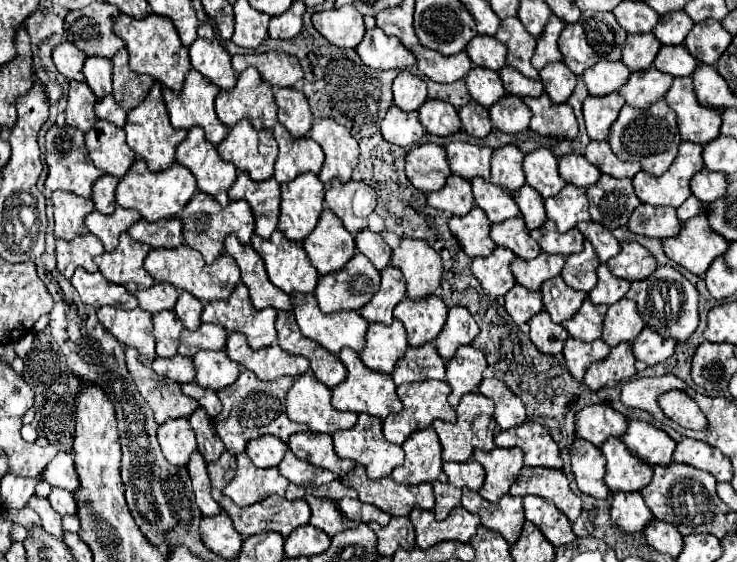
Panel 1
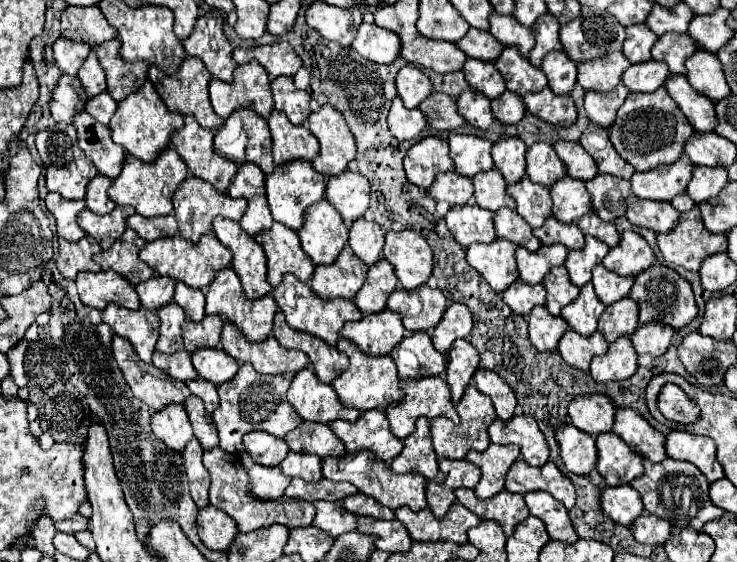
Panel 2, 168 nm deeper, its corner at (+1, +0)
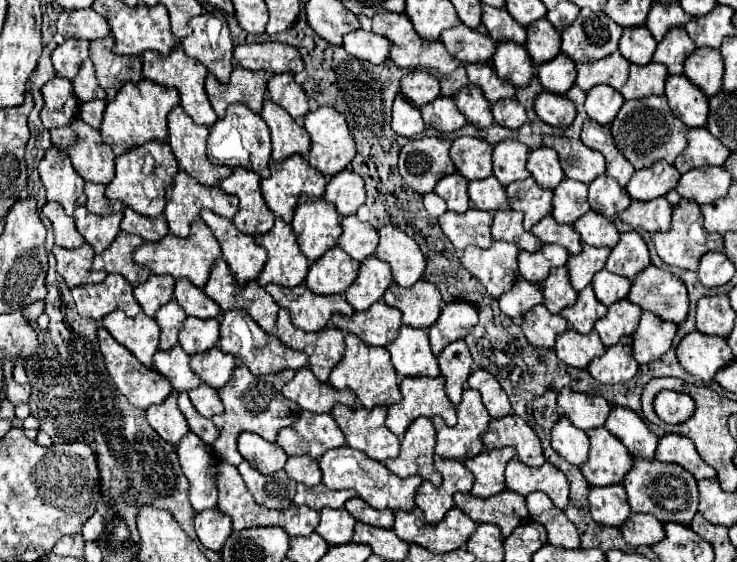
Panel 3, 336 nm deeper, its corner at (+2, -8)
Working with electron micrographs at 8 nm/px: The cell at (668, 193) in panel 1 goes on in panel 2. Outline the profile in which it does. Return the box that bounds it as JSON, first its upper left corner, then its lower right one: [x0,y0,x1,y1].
[631,155,693,201]

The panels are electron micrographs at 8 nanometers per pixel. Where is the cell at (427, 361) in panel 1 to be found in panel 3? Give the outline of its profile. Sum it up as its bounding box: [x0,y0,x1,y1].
[390,327,440,377]

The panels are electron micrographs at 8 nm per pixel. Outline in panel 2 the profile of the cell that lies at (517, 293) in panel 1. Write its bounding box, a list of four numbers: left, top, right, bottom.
[503,279,547,315]

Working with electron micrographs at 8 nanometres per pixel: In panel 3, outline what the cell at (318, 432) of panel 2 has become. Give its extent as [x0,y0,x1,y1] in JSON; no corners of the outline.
[276,413,344,459]

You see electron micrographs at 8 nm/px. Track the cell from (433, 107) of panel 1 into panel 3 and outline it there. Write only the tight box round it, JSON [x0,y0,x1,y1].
[420,97,466,133]

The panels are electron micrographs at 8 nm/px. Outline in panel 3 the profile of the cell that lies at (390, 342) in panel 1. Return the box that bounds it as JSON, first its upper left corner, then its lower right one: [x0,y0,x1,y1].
[330,301,400,347]

